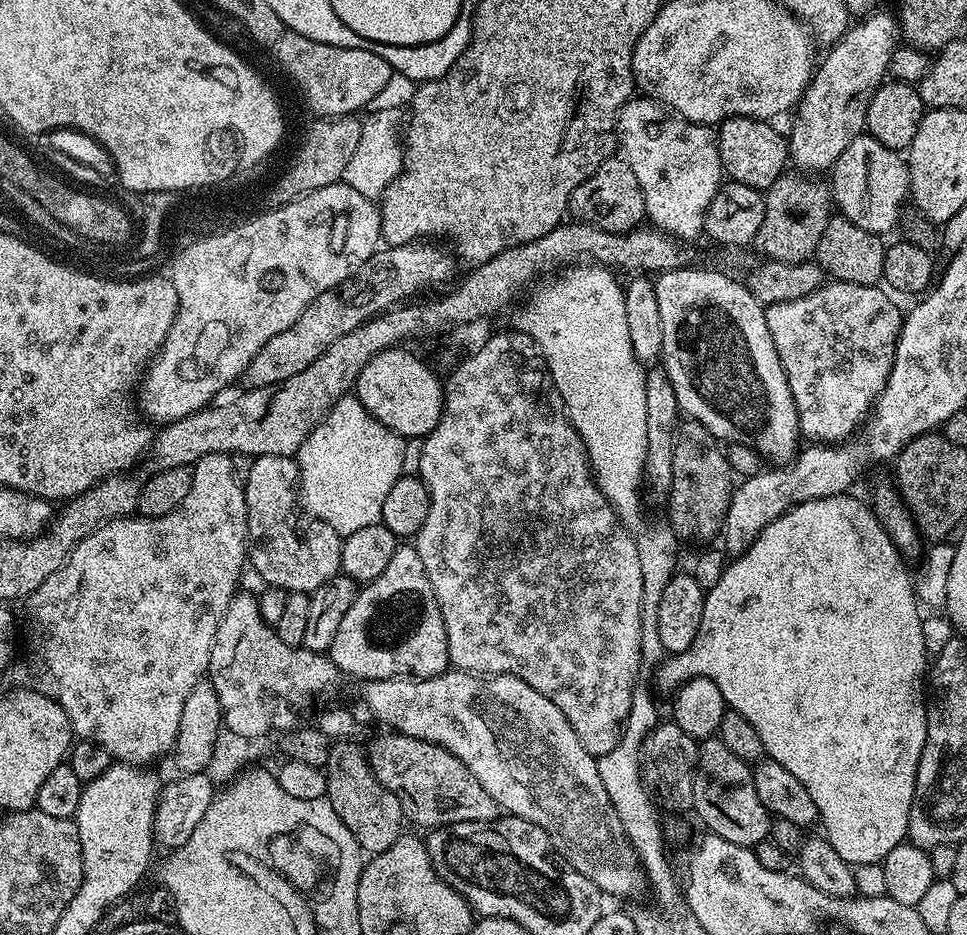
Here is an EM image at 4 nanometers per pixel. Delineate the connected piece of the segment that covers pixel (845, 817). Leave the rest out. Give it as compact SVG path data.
M852 494L802 502L767 524L758 538L754 538L752 545L725 567L718 584L705 591L702 622L698 626L698 634L694 634L694 642L690 642L686 650L675 653L682 682L685 684L699 676L710 681L712 687L720 692L721 701L731 711L742 714L742 718L746 718L746 722L758 730L758 738L762 738L767 759L778 762L778 766L786 766L786 770L790 770L790 774L794 774L794 778L806 786L810 798L814 798L819 823L824 823L823 835L830 846L834 846L838 858L853 866L881 863L888 857L890 850L894 850L894 846L905 843L916 793L918 762L922 758L922 746L926 746L926 665L930 657L924 649L922 608L916 596L914 576L904 569L904 564L905 557L900 555L867 503L856 504Z

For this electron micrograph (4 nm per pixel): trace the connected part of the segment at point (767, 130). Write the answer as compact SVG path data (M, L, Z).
M735 116L719 125L716 141L720 150L720 161L724 167L724 176L731 183L767 190L780 176L783 176L790 164L788 138L775 128L775 123L767 120L755 120L745 116Z

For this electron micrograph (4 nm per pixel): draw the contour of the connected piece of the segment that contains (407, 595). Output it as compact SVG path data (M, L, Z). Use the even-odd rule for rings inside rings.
M415 546L397 547L386 570L357 591L354 606L346 610L346 618L342 618L342 626L338 626L327 655L332 657L340 673L345 677L357 676L360 682L397 678L425 680L449 671L442 610Z

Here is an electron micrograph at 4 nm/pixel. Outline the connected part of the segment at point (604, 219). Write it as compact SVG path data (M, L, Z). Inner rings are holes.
M616 154L603 160L598 170L576 187L568 203L568 212L573 221L607 232L628 232L643 225L646 217L642 186L638 186L638 178L634 178L634 170L630 170L627 160Z

